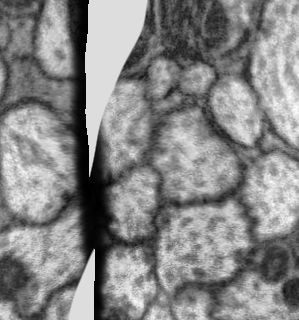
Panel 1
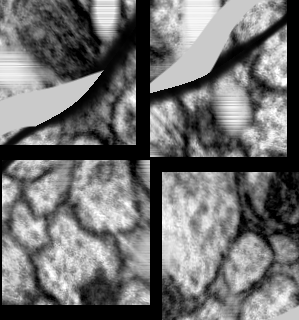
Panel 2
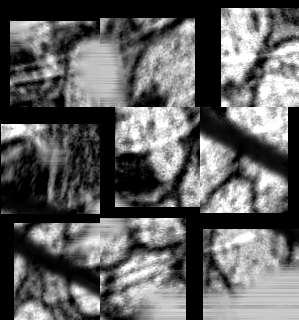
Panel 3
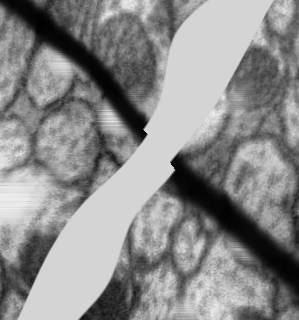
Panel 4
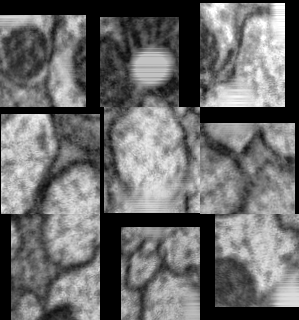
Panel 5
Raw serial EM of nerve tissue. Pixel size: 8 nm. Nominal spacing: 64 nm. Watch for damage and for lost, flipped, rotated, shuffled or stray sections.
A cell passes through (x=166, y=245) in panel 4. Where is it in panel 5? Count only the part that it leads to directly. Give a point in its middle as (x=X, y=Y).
(x=180, y=243)

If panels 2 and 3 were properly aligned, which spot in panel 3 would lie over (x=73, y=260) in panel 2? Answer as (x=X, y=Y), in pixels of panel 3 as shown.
(x=180, y=65)

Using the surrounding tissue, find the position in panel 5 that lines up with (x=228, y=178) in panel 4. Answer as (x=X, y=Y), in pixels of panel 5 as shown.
(x=49, y=141)

